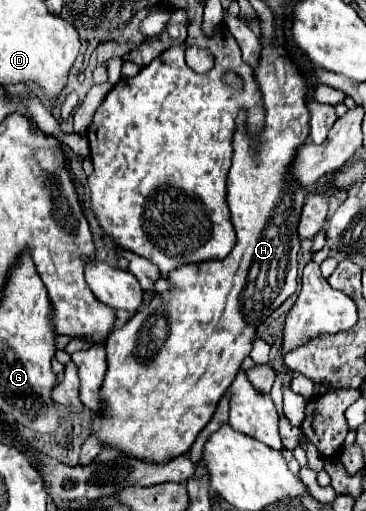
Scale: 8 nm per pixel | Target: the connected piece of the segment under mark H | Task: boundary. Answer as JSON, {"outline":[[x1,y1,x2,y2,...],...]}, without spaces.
{"outline":[[280,25,276,29,276,43,270,45,262,41,260,67,254,69,254,75,266,107,266,127,260,135,260,147,254,147,242,129,244,115,238,117,234,159,228,173,228,207,238,237,234,249,224,259,192,263,170,271,168,281,172,283,172,289,160,293,148,307,132,315,124,327,112,329,106,339,108,371,104,385,100,387,102,409,92,421,92,431,106,447,140,461,164,465,172,457,190,451,198,433,212,419,220,397,230,387,244,357,250,353,258,323,296,291,296,255,300,249,296,227,306,191,288,175,288,165,292,163,296,149,308,137,310,113,306,95,310,85,286,57]]}

